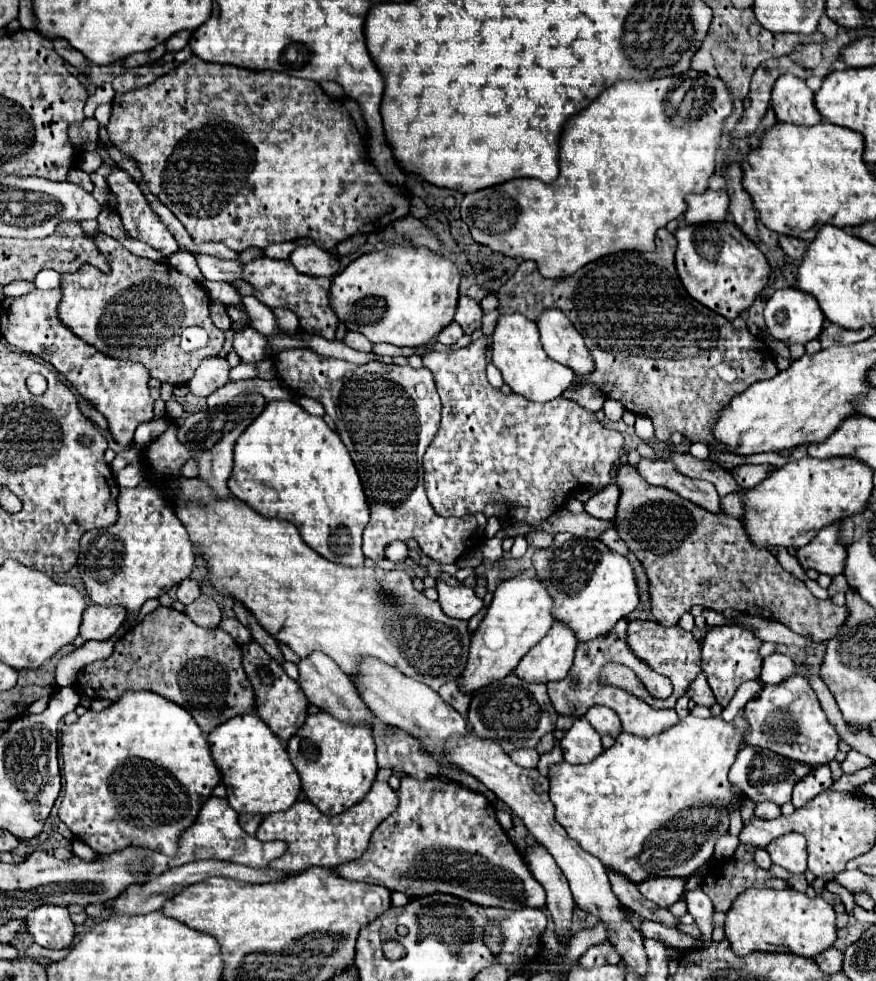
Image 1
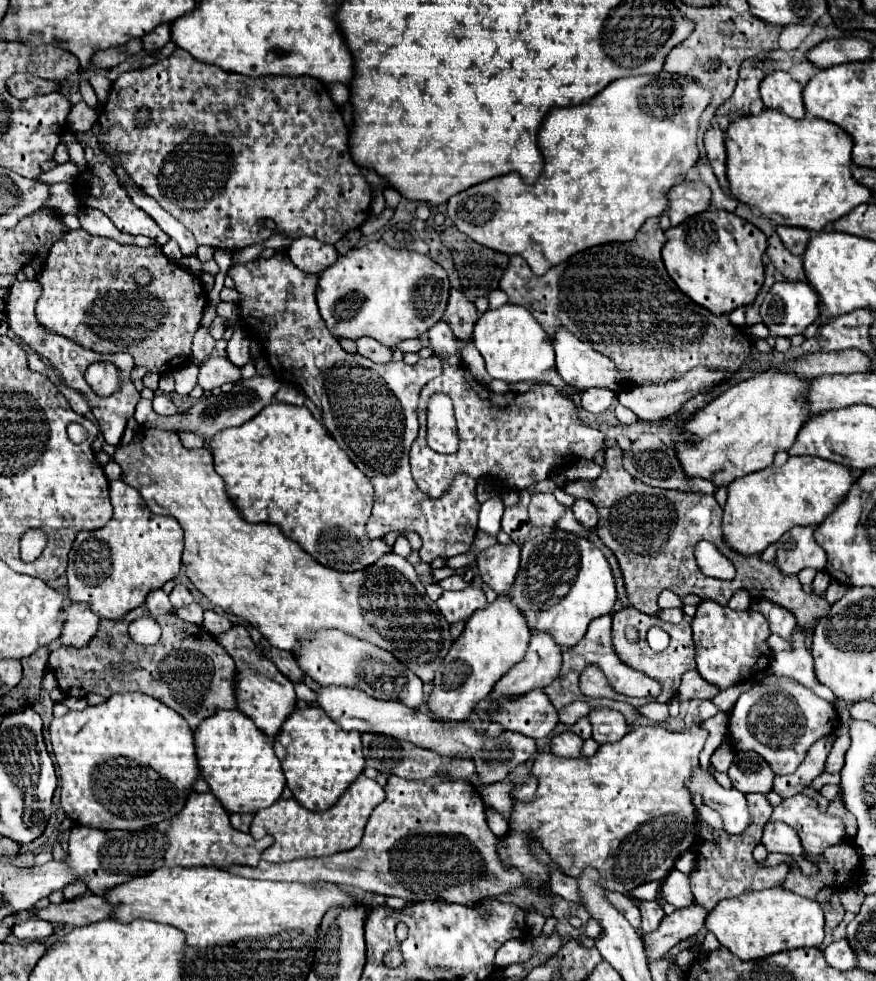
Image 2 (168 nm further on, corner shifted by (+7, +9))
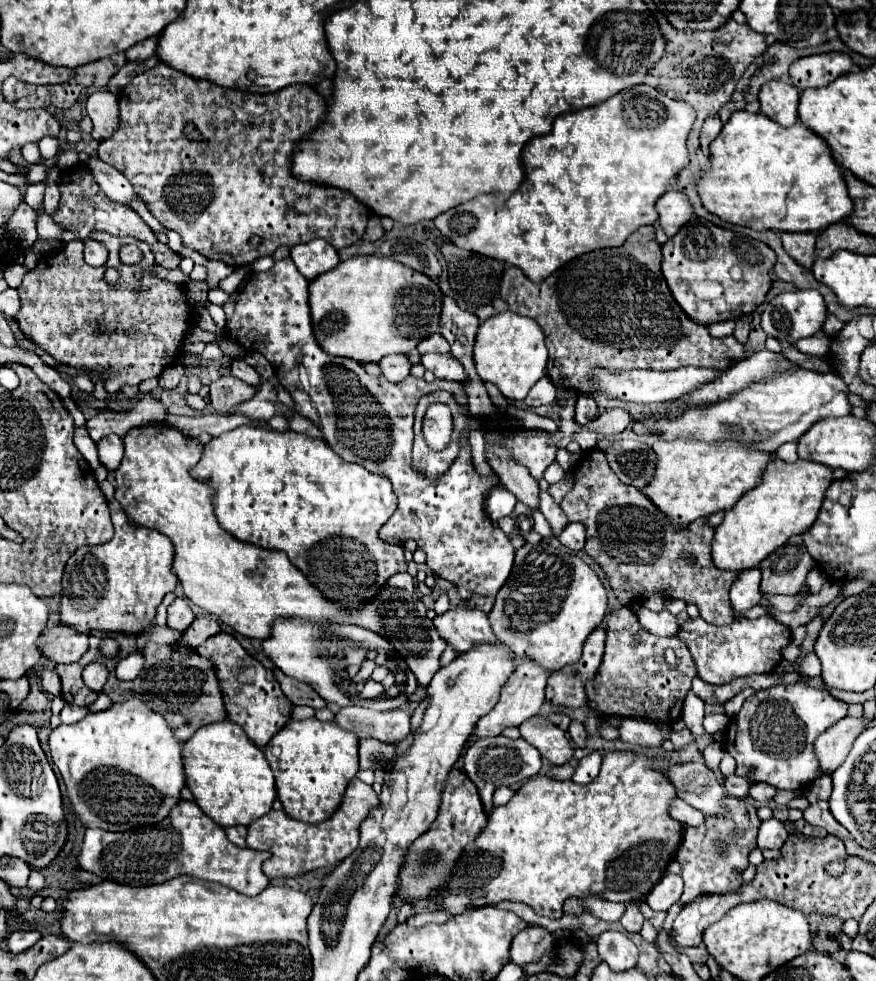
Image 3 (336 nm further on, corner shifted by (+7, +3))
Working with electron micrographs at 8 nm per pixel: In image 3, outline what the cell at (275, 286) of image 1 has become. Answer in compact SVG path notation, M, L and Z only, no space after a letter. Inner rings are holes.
M290 258L278 260L266 272L248 274L234 292L234 298L230 294L230 300L222 308L226 312L228 338L238 342L246 352L250 340L252 348L264 354L274 370L282 370L284 388L286 380L296 380L298 366L306 366L310 380L308 396L320 414L320 430L330 448L346 462L362 466L370 464L368 472L392 482L400 504L380 528L380 538L390 544L404 544L410 538L416 540L418 548L426 552L426 566L436 576L454 582L462 600L470 598L472 592L496 596L510 576L514 546L508 536L500 528L494 530L490 518L486 518L484 492L486 486L492 486L492 480L476 474L468 448L460 452L452 470L448 470L438 484L422 480L412 468L412 422L418 398L434 390L448 390L458 396L466 408L462 384L442 378L426 382L412 374L402 382L392 384L382 376L370 376L364 366L352 358L322 352L322 346L312 332L308 280L298 272Z

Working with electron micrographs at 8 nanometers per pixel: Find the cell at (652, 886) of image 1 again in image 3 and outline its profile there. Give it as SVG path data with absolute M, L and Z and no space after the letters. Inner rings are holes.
M630 902L630 904L626 906L624 916L620 918L620 924L622 924L628 932L640 932L642 922L644 922L644 916L642 916L642 912L640 912L640 908L638 908L638 902Z

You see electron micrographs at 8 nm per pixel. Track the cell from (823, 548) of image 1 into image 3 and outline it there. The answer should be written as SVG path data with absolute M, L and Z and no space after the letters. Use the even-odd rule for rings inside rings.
M792 536L760 562L760 590L764 594L796 594L804 586L806 574L814 568L814 564L816 562L808 554L802 536Z

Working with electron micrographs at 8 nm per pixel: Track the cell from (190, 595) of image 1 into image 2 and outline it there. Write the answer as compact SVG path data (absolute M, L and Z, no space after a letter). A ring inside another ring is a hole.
M176 584L176 588L170 594L170 602L174 604L174 608L188 606L188 604L192 604L192 594L184 584Z

